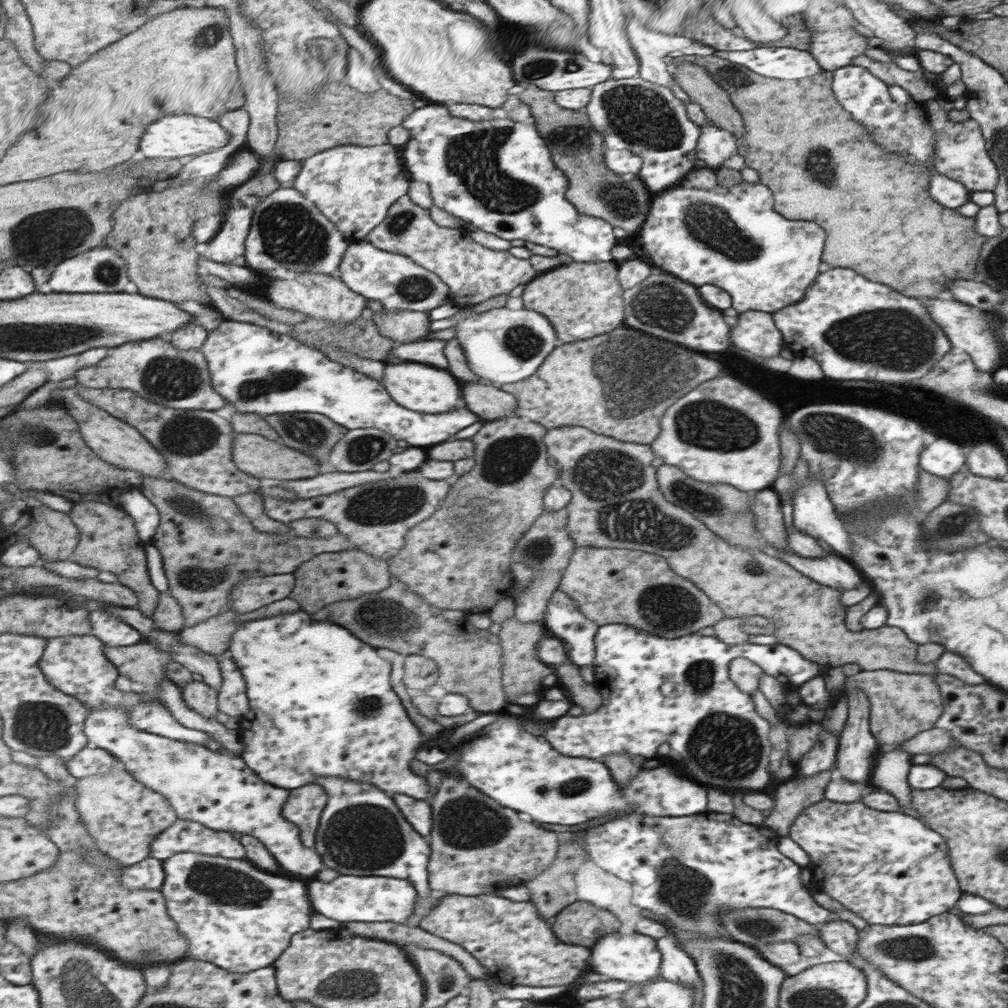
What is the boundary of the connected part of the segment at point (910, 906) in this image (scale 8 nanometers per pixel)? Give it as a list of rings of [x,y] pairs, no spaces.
[[[821,800],[803,808],[789,825],[787,837],[797,843],[809,856],[808,866],[817,882],[823,884],[823,878],[835,876],[831,872],[841,872],[841,884],[825,886],[821,890],[843,908],[850,910],[869,925],[905,926],[919,924],[928,918],[944,913],[955,905],[962,891],[955,879],[945,839],[937,831],[925,827],[919,819],[899,812],[882,812],[868,808],[861,802],[843,804]]]

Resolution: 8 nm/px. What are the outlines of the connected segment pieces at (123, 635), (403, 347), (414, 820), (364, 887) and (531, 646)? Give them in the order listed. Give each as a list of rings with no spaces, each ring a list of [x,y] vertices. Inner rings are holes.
[[[95,610],[91,613],[92,634],[100,638],[105,646],[133,646],[144,641],[136,627],[121,620],[119,616],[109,614],[107,610]]]
[[[425,339],[423,342],[413,342],[413,344],[396,344],[387,352],[387,358],[383,360],[385,363],[389,358],[397,358],[400,361],[421,362],[421,364],[431,364],[431,366],[439,366],[442,369],[447,368],[447,361],[443,355],[443,348],[445,348],[445,340],[439,339]]]
[[[393,794],[391,797],[397,809],[413,827],[413,830],[427,838],[431,830],[432,817],[429,801],[417,800],[403,794]]]
[[[339,875],[331,882],[311,881],[313,894],[309,894],[316,912],[337,922],[391,922],[404,923],[413,912],[416,892],[408,881],[383,876]]]
[[[511,616],[503,620],[500,624],[498,638],[501,646],[501,670],[504,671],[504,676],[501,677],[501,682],[504,684],[505,694],[511,699],[521,692],[531,694],[541,686],[541,678],[545,678],[547,674],[551,674],[551,668],[545,666],[543,662],[537,660],[535,655],[535,648],[537,642],[541,640],[543,630],[539,628],[539,624],[535,622],[519,621],[515,616]]]

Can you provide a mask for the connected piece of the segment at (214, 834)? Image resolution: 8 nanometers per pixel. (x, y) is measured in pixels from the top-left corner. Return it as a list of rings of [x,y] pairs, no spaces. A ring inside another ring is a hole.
[[[177,820],[171,828],[161,832],[151,844],[152,856],[162,861],[181,852],[247,859],[247,849],[231,832],[213,830],[201,822],[191,820]]]

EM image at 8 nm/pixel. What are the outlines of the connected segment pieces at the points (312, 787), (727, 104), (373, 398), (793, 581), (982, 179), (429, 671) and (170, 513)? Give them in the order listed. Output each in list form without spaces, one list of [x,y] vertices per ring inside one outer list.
[[[313,783],[292,790],[281,815],[300,827],[301,840],[311,848],[317,844],[317,829],[328,805],[327,789],[319,783]]]
[[[687,60],[677,66],[670,65],[669,77],[704,112],[708,122],[727,130],[737,139],[743,136],[743,118],[725,92],[706,71]]]
[[[225,320],[208,334],[201,350],[209,362],[209,372],[211,372],[216,392],[225,398],[235,412],[255,413],[262,416],[297,412],[324,414],[349,430],[376,428],[391,434],[397,440],[405,440],[409,446],[439,444],[451,434],[463,430],[465,426],[481,421],[477,414],[467,412],[465,408],[453,410],[449,414],[419,414],[419,412],[407,410],[396,404],[382,383],[365,378],[364,374],[349,366],[343,366],[341,362],[330,360],[325,353],[309,348],[307,344],[297,339],[293,340],[287,334],[281,336],[263,326]]]
[[[561,426],[545,429],[544,445],[552,455],[555,464],[561,469],[559,476],[561,486],[570,492],[571,500],[565,509],[567,517],[565,528],[569,532],[568,538],[575,548],[615,548],[637,550],[663,557],[683,578],[698,587],[716,603],[727,619],[738,620],[744,616],[763,616],[774,625],[773,637],[777,643],[785,645],[801,654],[805,659],[817,663],[819,666],[829,665],[840,667],[845,663],[852,663],[851,652],[855,648],[855,633],[843,628],[843,603],[840,602],[841,590],[823,586],[808,576],[796,571],[785,561],[770,557],[761,551],[749,551],[725,544],[722,538],[717,538],[705,526],[701,526],[700,519],[691,518],[689,512],[665,502],[661,492],[657,490],[656,468],[651,465],[655,457],[649,445],[633,442],[621,442],[608,435],[595,434],[580,426]]]
[[[933,98],[926,104],[929,110],[928,122],[936,139],[935,171],[945,177],[961,183],[970,192],[992,191],[999,181],[999,168],[993,162],[991,155],[983,148],[983,131],[979,124],[969,118],[963,122],[953,122],[948,118],[948,112],[942,108],[942,102]]]
[[[406,655],[402,682],[407,690],[416,690],[435,683],[437,679],[436,663],[429,657]]]
[[[145,477],[140,486],[144,486],[144,494],[147,494],[151,502],[157,506],[161,515],[161,524],[152,544],[161,552],[165,576],[169,580],[169,592],[181,606],[185,629],[227,611],[231,607],[231,594],[235,585],[245,577],[249,577],[249,573],[255,571],[261,571],[266,575],[292,573],[315,555],[355,548],[355,544],[345,534],[337,533],[336,536],[325,539],[298,536],[287,523],[273,520],[265,512],[263,496],[259,492],[225,497],[207,494],[205,491],[165,477]]]

